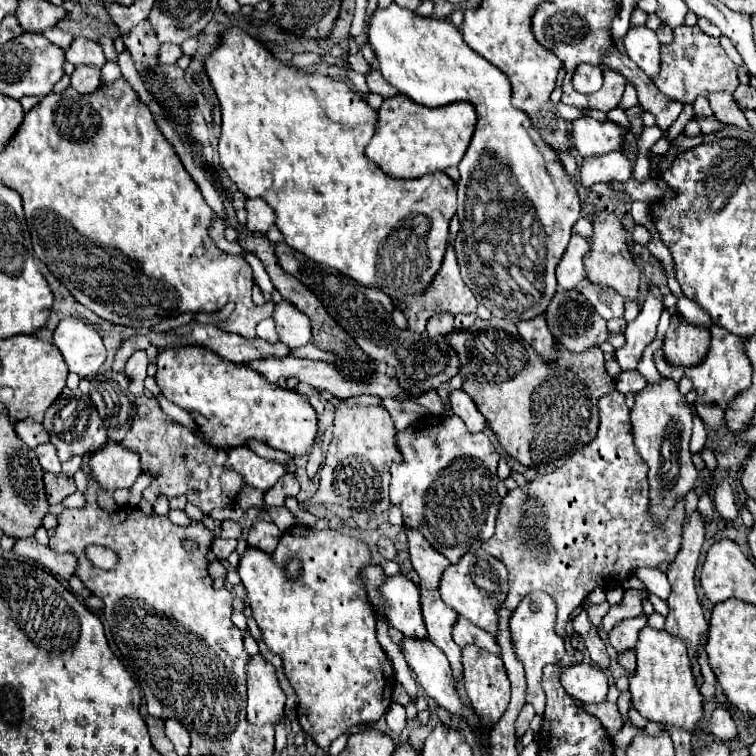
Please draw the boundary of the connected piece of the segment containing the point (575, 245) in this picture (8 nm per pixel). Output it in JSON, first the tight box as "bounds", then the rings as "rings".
{"bounds":[556,234,588,290],"rings":[[[572,234],[570,244],[556,268],[556,278],[560,288],[574,290],[586,278],[586,270],[582,264],[582,258],[586,252],[588,252],[588,240],[578,234]]]}

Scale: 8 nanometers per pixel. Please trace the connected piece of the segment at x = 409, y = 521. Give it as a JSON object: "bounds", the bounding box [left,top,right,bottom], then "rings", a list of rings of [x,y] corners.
{"bounds":[390,416,500,564],"rings":[[[426,416],[410,424],[406,430],[396,432],[396,448],[402,456],[400,462],[390,466],[390,502],[398,506],[404,514],[404,524],[416,528],[424,538],[442,552],[452,564],[464,554],[478,548],[484,540],[494,534],[496,514],[500,508],[500,496],[496,492],[498,484],[498,452],[492,446],[486,432],[468,432],[460,416]]]}

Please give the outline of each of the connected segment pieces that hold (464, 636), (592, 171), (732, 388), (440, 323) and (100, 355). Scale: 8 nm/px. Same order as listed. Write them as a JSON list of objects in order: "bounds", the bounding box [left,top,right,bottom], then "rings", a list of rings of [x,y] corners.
[{"bounds":[452,616,500,654],"rings":[[[464,616],[456,618],[456,622],[452,626],[452,638],[460,648],[464,648],[466,644],[476,644],[478,648],[484,648],[492,654],[500,654],[500,648],[496,644],[494,636],[490,636],[490,632],[478,628],[476,624],[468,622]]]},{"bounds":[580,150,632,190],"rings":[[[622,150],[608,152],[604,156],[584,158],[580,168],[580,186],[586,190],[598,182],[612,182],[612,180],[626,182],[630,178],[632,178],[630,160]]]},{"bounds":[686,322,752,428],"rings":[[[712,322],[710,326],[710,334],[712,334],[712,342],[710,342],[710,350],[706,354],[706,358],[696,364],[686,368],[686,376],[692,380],[694,390],[698,392],[696,398],[696,412],[698,416],[710,426],[710,428],[718,428],[724,422],[724,410],[728,406],[728,402],[742,392],[744,388],[748,388],[752,382],[752,364],[746,356],[746,338],[740,340],[740,336],[732,336],[728,334],[724,328],[716,326]]]},{"bounds":[428,312,454,338],"rings":[[[446,312],[436,314],[434,318],[428,320],[428,334],[434,338],[448,336],[448,332],[452,332],[452,328],[454,328],[454,316],[448,316]]]},{"bounds":[54,318,106,378],"rings":[[[64,318],[56,326],[56,330],[54,330],[54,344],[62,352],[64,362],[68,364],[70,372],[76,372],[80,378],[94,376],[100,370],[100,366],[104,364],[104,360],[106,360],[106,348],[104,348],[102,338],[98,336],[98,332],[92,326],[84,324],[82,320],[76,320],[76,318]]]}]

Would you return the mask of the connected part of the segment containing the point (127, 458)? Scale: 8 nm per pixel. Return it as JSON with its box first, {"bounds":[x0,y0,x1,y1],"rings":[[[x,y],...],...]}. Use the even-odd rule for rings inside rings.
{"bounds":[90,442,142,512],"rings":[[[108,442],[104,448],[96,450],[90,458],[90,468],[102,486],[100,504],[106,512],[118,509],[112,500],[112,492],[116,488],[132,488],[134,480],[142,474],[138,452],[132,452],[118,442]]]}

